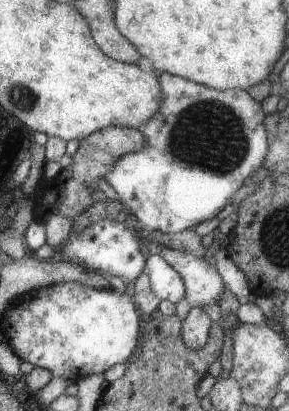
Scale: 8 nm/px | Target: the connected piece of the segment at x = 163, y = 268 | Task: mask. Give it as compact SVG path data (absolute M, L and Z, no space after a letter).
M159 254L150 256L146 267L143 273L151 277L152 290L160 300L176 304L186 297L183 278Z

